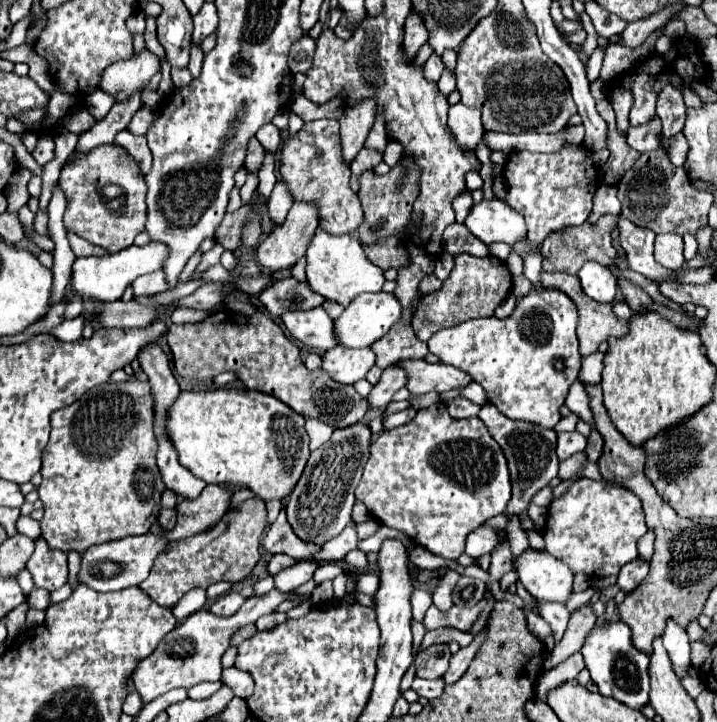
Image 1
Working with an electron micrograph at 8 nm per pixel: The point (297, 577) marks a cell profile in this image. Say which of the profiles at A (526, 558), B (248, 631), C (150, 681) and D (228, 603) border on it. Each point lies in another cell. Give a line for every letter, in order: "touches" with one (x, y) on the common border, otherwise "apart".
A: apart
B: apart
C: touches (293, 588)
D: apart

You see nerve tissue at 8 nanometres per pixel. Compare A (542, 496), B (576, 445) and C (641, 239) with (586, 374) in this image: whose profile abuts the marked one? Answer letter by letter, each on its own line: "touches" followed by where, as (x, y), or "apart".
A: apart
B: apart
C: apart

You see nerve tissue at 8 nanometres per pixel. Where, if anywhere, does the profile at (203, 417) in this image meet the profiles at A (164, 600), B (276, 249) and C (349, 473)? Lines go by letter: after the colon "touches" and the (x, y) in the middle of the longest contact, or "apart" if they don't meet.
A: touches (260, 498)
B: apart
C: touches (301, 474)

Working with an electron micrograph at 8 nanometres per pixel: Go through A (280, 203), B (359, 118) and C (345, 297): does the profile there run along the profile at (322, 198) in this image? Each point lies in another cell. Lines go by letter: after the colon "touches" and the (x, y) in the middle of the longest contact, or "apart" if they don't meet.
A: touches (287, 189)
B: touches (341, 144)
C: touches (335, 234)

